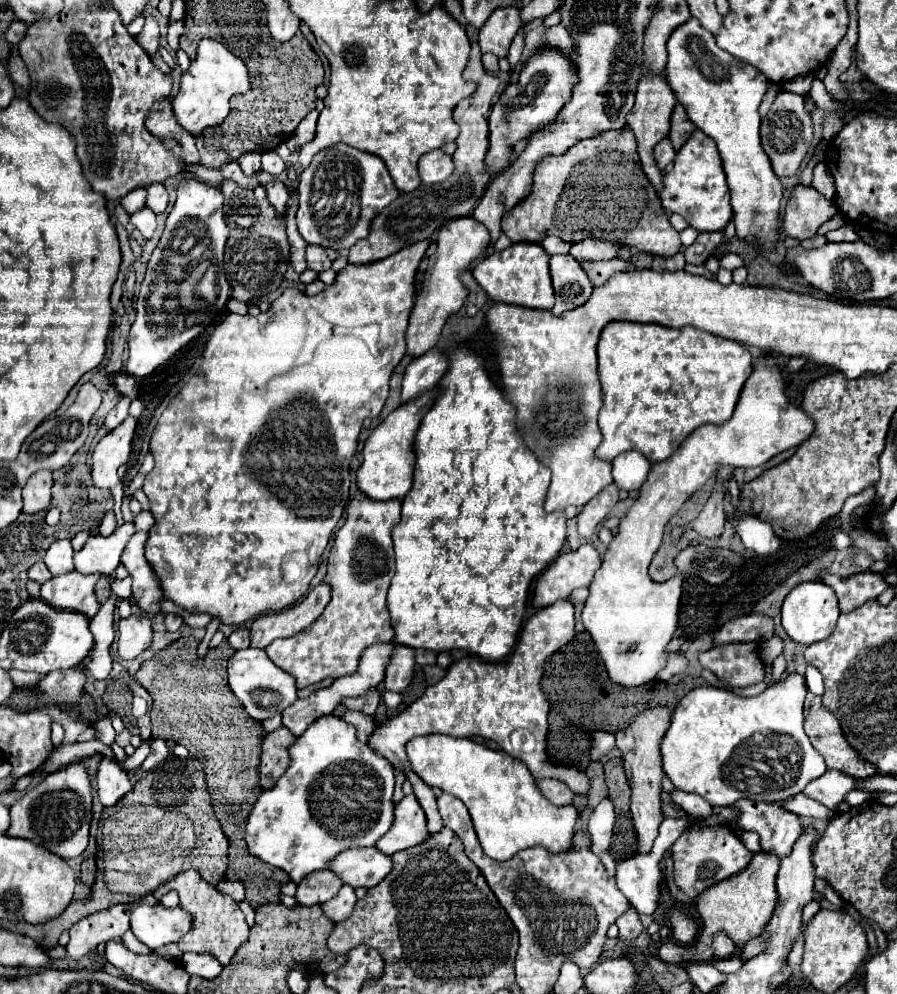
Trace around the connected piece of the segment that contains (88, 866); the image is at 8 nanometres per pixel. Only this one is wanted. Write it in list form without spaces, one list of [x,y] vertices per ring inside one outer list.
[[[93,857],[85,859],[85,861],[83,861],[83,865],[81,865],[81,881],[83,881],[87,887],[91,887],[91,885],[93,885],[93,881],[95,881],[95,873],[97,873],[95,859],[93,859]]]

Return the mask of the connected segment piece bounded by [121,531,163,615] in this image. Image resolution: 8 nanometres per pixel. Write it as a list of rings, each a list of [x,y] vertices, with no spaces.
[[[139,531],[127,543],[121,563],[129,569],[133,579],[133,599],[135,603],[149,615],[157,615],[163,601],[163,589],[159,585],[159,577],[143,555],[143,547],[147,541],[147,531]]]

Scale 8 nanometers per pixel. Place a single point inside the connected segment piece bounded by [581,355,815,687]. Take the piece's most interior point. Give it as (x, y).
(631, 618)

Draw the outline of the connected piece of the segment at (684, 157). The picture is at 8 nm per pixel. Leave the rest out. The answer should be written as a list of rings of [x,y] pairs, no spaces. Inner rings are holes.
[[[697,129],[695,135],[691,135],[691,139],[677,153],[673,171],[663,175],[663,191],[659,193],[659,197],[667,213],[679,213],[681,217],[685,217],[689,227],[697,229],[699,233],[721,231],[729,223],[733,211],[729,203],[721,157],[715,147],[715,141],[703,135],[703,131]]]

